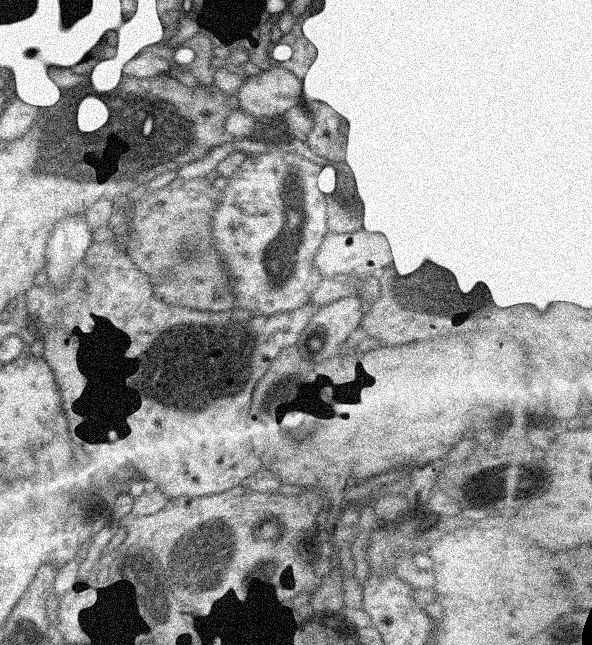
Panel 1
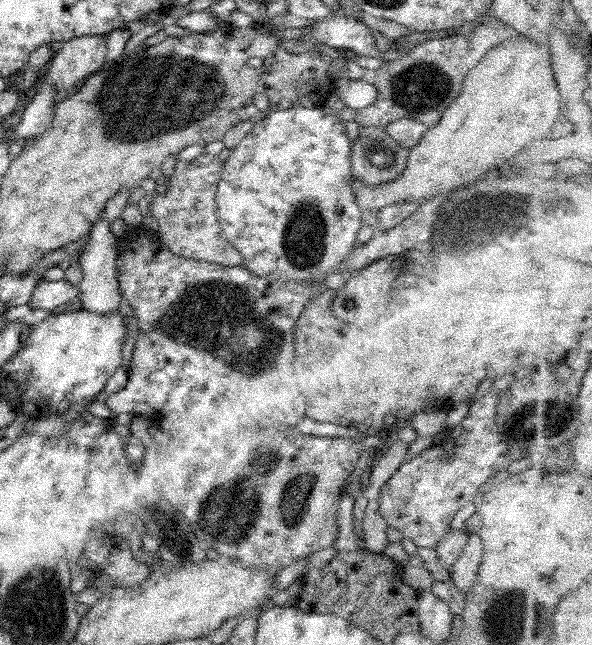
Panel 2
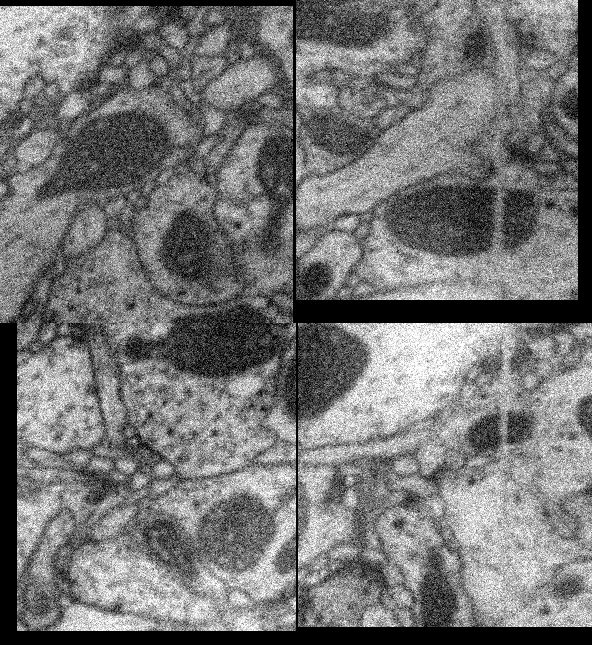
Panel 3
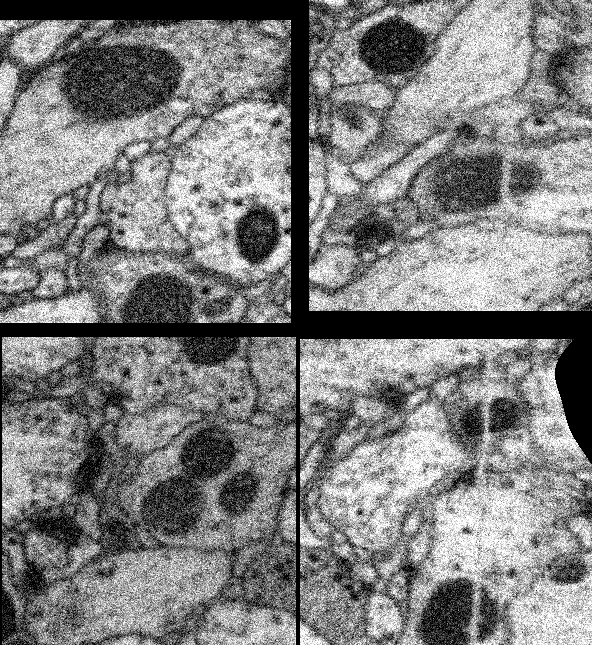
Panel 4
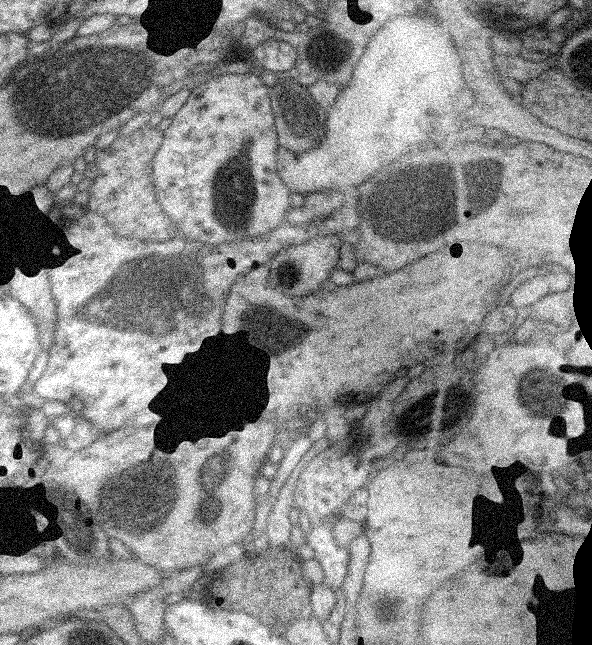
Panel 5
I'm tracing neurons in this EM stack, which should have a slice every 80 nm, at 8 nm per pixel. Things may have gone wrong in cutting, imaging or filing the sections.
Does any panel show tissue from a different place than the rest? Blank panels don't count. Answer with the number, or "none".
none

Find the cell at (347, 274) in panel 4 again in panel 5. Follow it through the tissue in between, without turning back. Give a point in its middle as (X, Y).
(298, 271)

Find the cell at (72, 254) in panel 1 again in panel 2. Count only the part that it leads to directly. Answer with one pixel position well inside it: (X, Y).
(98, 292)

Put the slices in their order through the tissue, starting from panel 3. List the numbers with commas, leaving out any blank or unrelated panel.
3, 1, 5, 2, 4

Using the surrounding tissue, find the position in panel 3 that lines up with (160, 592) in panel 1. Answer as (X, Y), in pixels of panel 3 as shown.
(194, 570)

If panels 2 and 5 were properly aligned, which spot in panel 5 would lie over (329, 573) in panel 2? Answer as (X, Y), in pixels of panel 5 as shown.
(240, 566)

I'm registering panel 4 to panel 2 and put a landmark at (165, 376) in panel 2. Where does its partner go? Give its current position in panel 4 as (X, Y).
(125, 360)

